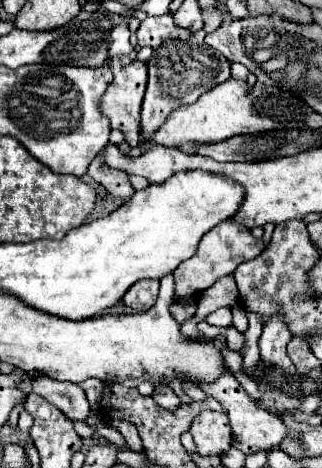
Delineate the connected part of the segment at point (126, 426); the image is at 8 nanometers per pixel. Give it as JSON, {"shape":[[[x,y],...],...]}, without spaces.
{"shape":[[[113,420],[111,426],[115,426],[123,434],[123,438],[131,450],[143,450],[143,444],[141,444],[141,438],[139,438],[135,426],[131,426],[129,422],[123,422],[123,420]]]}

